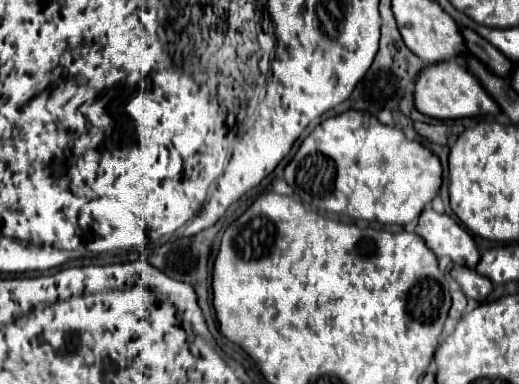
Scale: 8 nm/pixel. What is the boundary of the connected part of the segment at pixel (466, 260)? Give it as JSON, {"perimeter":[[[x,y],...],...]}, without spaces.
{"perimeter":[[[430,207],[422,211],[416,233],[438,257],[450,257],[458,267],[476,267],[480,261],[480,253],[472,235],[452,217],[440,215]]]}

